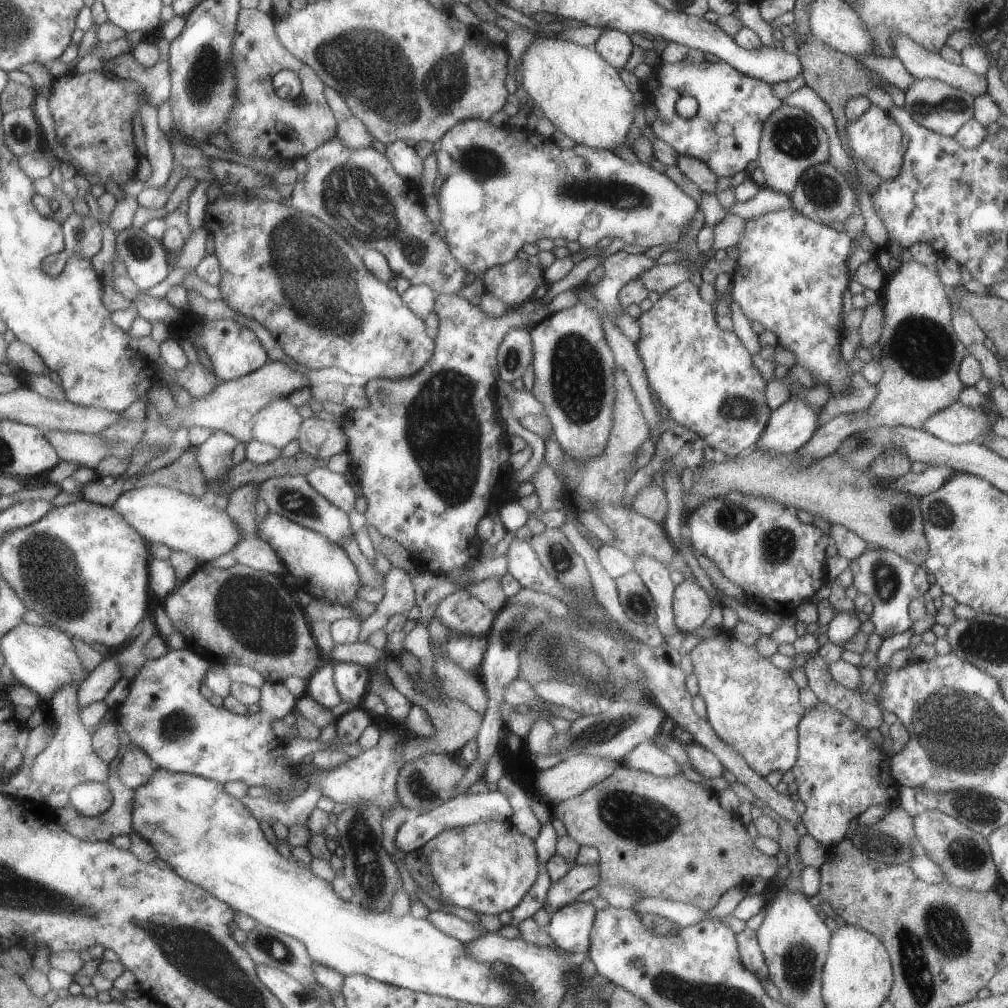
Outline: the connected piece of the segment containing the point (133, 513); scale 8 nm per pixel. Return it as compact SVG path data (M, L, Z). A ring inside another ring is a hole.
M146 486L140 489L131 489L124 492L111 505L123 518L143 535L148 543L155 542L160 545L167 545L173 551L183 551L195 558L202 564L207 564L218 559L224 554L231 553L243 540L241 529L233 522L233 519L216 506L207 504L203 499L188 495L183 491L172 489L166 486Z

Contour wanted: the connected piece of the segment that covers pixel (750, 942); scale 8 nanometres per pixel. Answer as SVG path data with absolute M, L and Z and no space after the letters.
M745 927L740 933L736 933L736 943L742 965L749 969L760 982L764 978L768 979L768 968L758 945L756 931Z

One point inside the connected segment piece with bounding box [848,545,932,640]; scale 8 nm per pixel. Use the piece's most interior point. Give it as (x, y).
(891, 582)

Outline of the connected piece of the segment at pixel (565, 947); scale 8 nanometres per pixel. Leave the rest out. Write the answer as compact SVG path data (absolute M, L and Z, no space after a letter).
M573 901L550 915L545 931L565 953L587 954L596 910L587 901Z

